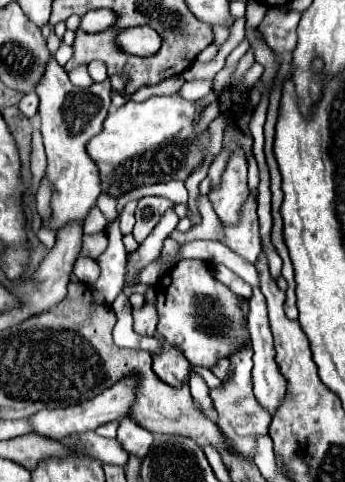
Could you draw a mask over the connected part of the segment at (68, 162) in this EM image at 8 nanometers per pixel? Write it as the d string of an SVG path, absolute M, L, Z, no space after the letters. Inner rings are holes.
M51 59L51 65L47 65L47 73L39 83L39 121L47 153L45 177L51 185L51 215L45 219L45 227L55 233L67 223L85 221L101 195L99 173L95 171L95 163L87 157L85 143L99 133L103 119L107 117L109 89L111 83L95 83L91 89L75 87L69 81L67 71L55 59Z

